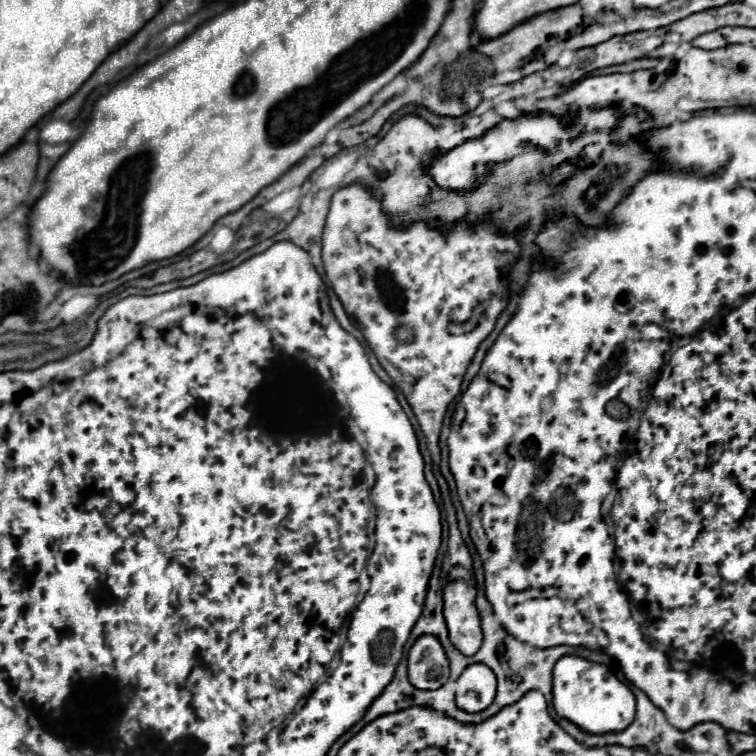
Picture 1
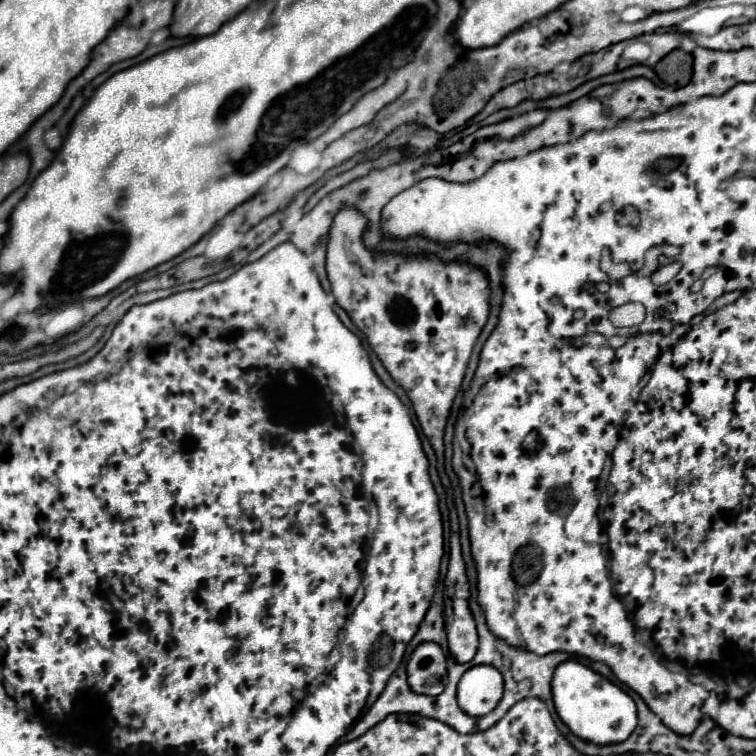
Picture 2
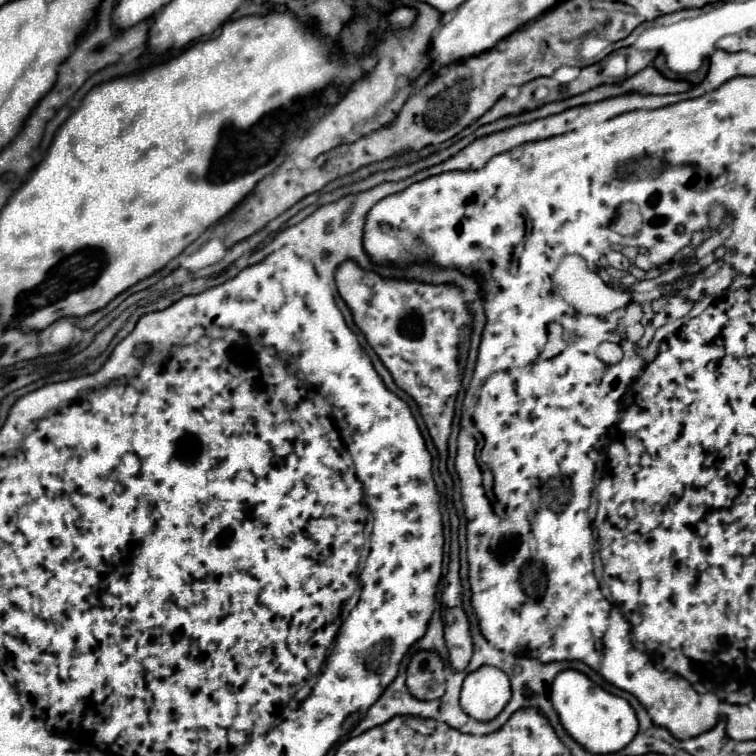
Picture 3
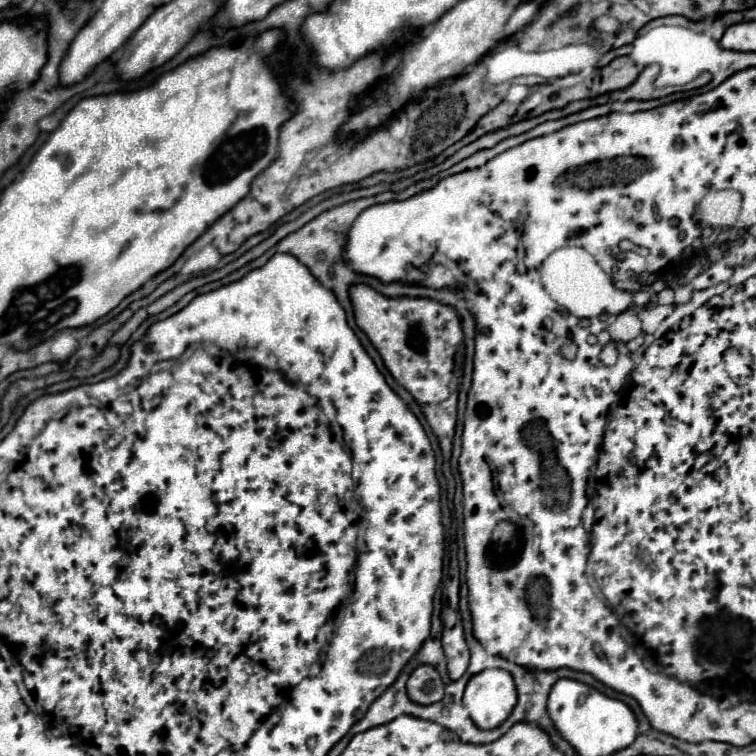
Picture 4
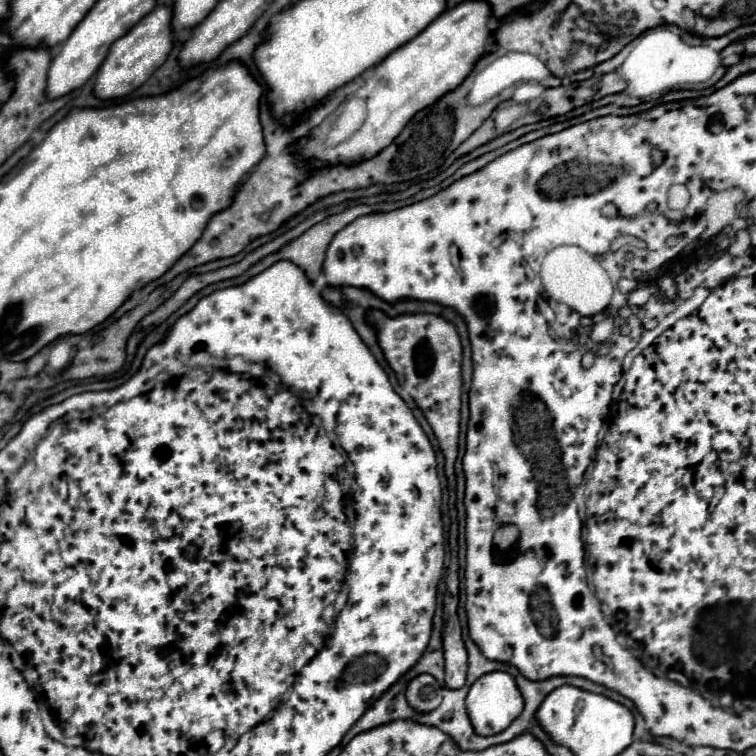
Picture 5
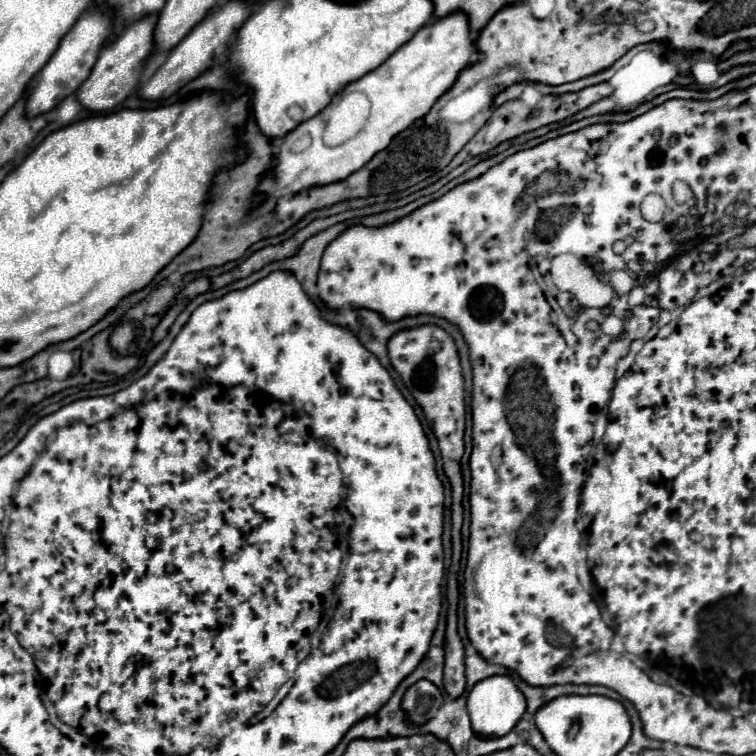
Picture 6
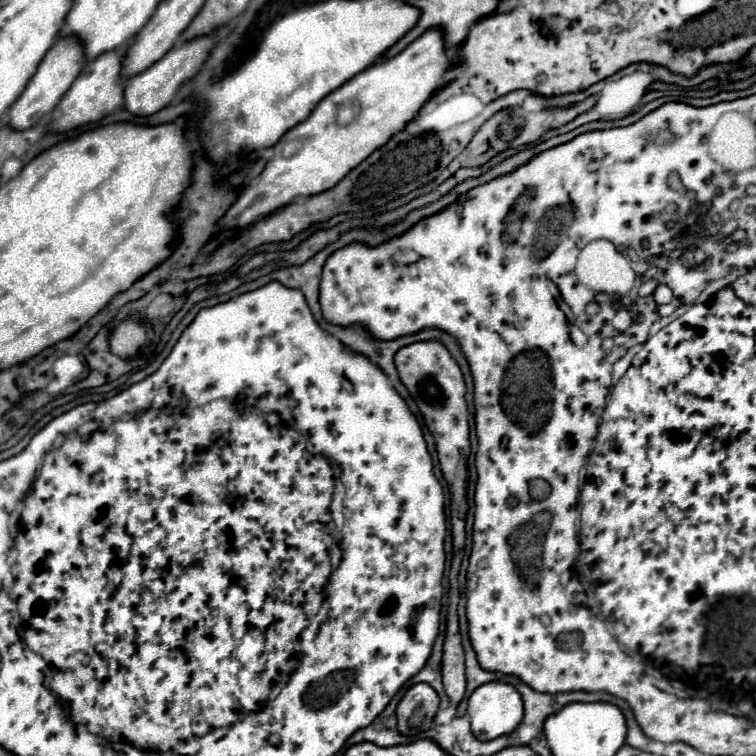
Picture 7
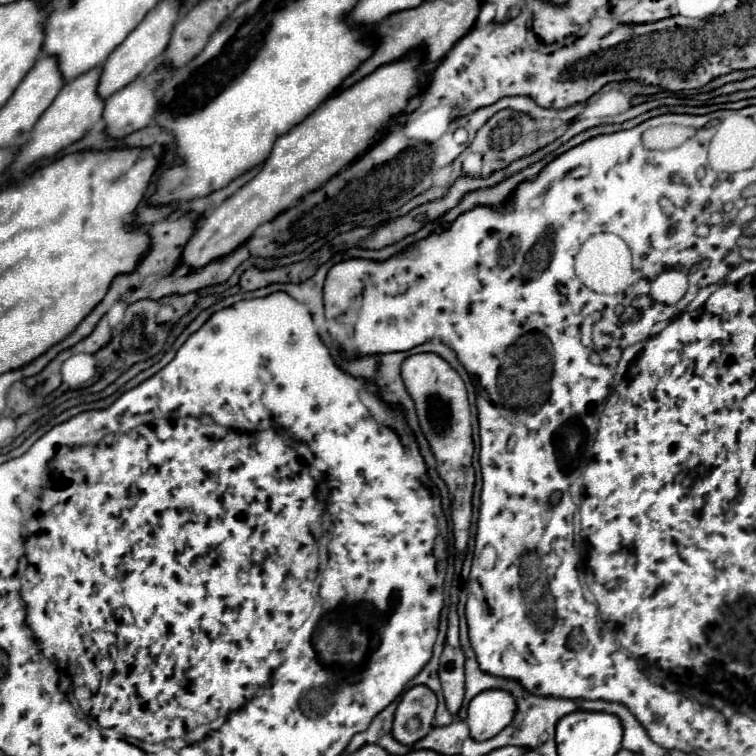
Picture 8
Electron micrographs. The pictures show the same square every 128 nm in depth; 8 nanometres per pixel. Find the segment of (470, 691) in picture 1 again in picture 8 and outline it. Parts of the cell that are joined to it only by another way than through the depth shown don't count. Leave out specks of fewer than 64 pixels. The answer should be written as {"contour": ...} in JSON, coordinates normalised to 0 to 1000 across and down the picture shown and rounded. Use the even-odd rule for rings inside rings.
{"contour":[[[646,913],[635,915],[624,923],[619,934],[619,960],[622,974],[627,979],[648,979],[672,958],[677,958],[677,947],[683,944],[683,926],[677,926],[675,915],[667,913]]]}

